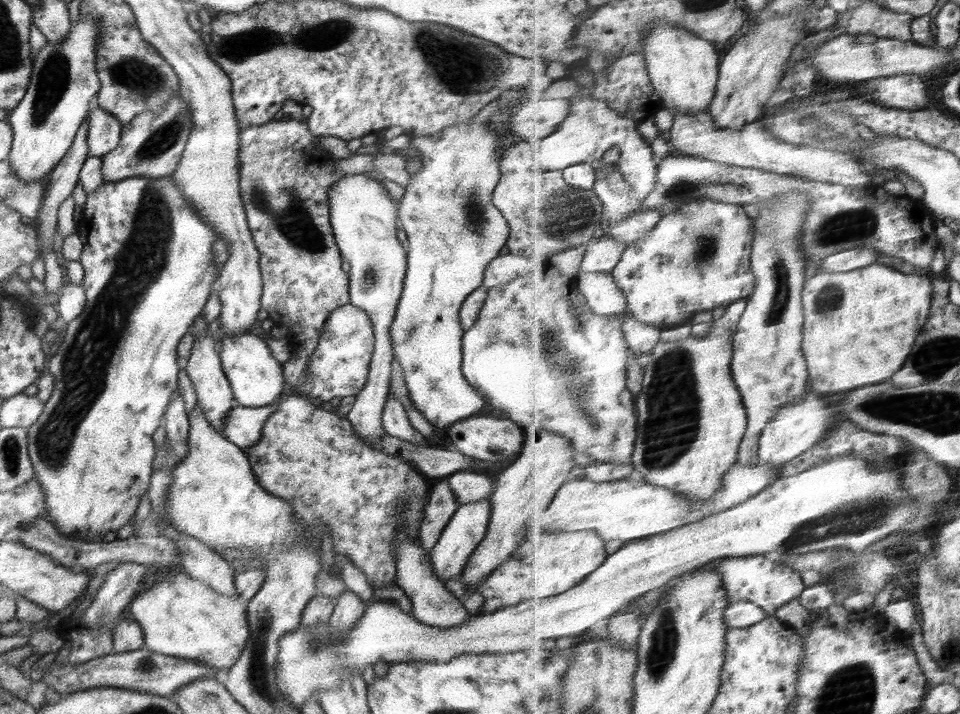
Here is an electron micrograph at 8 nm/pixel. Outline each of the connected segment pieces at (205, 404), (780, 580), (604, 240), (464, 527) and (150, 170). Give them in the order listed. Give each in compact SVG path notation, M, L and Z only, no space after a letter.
M201 316L196 318L194 324L189 329L189 333L192 334L196 341L191 348L191 356L189 357L186 372L188 378L192 380L194 384L194 392L196 392L197 404L200 404L206 420L208 420L209 426L217 433L223 434L223 427L225 426L226 418L228 418L228 412L236 406L236 400L230 383L224 375L221 366L221 359L218 352L218 342L215 340L215 336L208 334L207 324Z
M752 555L750 557L728 557L718 563L716 570L723 575L727 583L728 598L731 603L748 600L764 607L770 616L779 616L784 605L796 601L807 589L802 574L783 562L768 560L765 555Z
M606 232L601 237L592 237L592 241L586 247L588 252L583 262L583 271L612 273L629 246Z
M486 498L482 501L472 501L459 505L458 510L450 517L446 526L442 529L440 539L432 548L432 552L429 553L435 575L442 582L444 582L444 579L461 580L464 565L469 564L472 551L476 549L476 546L486 534L490 516L490 501Z
M174 94L162 110L144 111L134 115L126 125L122 125L120 141L116 148L100 157L104 182L140 177L157 179L171 175L181 161L190 132L192 132L192 115L178 94Z

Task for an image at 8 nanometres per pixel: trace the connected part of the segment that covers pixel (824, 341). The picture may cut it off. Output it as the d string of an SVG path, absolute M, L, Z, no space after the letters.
M874 263L850 272L819 271L808 280L803 293L806 311L804 353L811 372L812 388L828 392L846 392L868 384L880 384L900 372L931 319L935 277L917 271L906 274L886 264Z

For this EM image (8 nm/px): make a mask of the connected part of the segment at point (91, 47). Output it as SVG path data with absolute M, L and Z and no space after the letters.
M78 14L76 21L71 21L68 35L58 43L47 42L33 59L32 74L26 95L20 102L8 111L6 120L13 130L13 141L8 162L12 171L20 180L30 182L47 178L72 145L84 118L94 105L94 98L100 91L100 79L96 72L96 38L100 34L100 25L94 15Z

